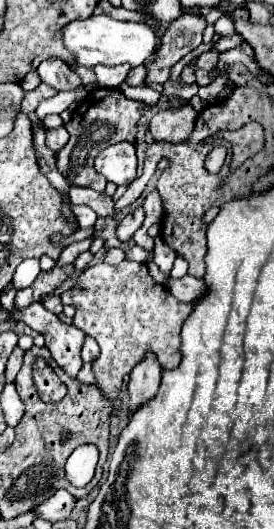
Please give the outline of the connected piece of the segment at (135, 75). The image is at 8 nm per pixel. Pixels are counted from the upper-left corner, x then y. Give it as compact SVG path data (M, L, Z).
M138 65L138 67L132 67L128 77L126 77L126 83L128 85L144 85L144 79L146 79L146 65Z

